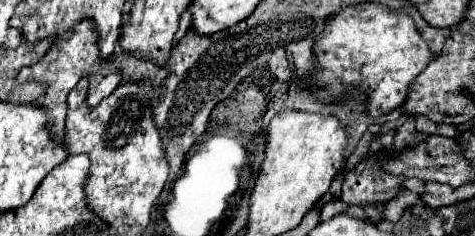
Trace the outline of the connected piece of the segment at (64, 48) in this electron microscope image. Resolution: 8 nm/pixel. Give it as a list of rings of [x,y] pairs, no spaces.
[[[88,18],[78,22],[74,28],[70,28],[62,36],[58,36],[58,40],[50,46],[50,50],[38,62],[22,68],[16,78],[18,78],[18,82],[26,82],[26,80],[46,80],[48,82],[48,90],[42,96],[42,104],[46,104],[50,108],[50,120],[54,120],[54,128],[62,130],[64,116],[68,110],[68,104],[66,104],[68,92],[78,84],[78,80],[82,76],[86,76],[90,80],[90,88],[88,88],[88,104],[90,106],[98,106],[100,100],[106,98],[108,94],[112,94],[122,82],[122,70],[116,66],[114,56],[102,60],[98,34],[94,30],[94,24]]]

